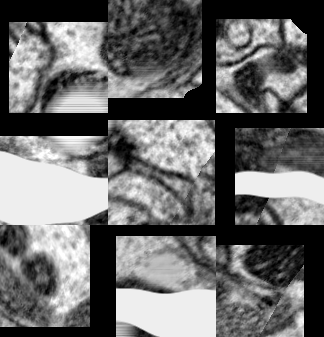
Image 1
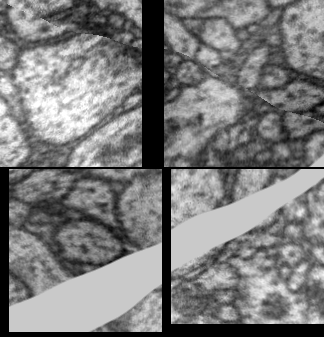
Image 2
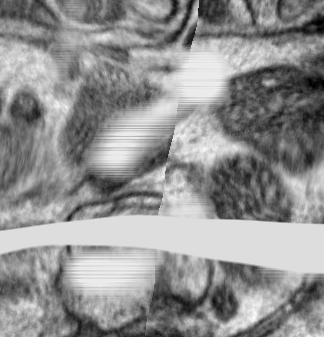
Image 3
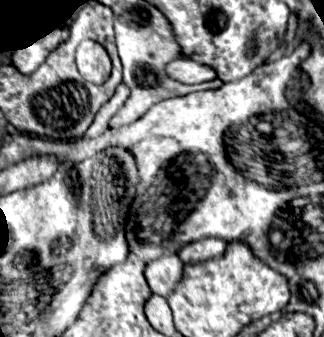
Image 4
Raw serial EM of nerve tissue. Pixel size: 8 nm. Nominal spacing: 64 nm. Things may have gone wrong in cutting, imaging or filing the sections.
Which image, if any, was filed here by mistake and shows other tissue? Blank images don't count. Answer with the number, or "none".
2

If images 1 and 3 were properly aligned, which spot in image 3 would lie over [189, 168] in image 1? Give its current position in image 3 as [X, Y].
[142, 308]

